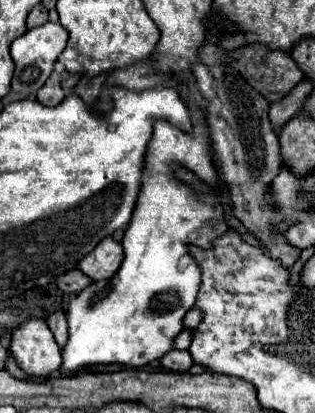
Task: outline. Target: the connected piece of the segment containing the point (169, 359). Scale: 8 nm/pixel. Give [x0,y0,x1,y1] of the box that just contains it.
[160,349,192,371]

